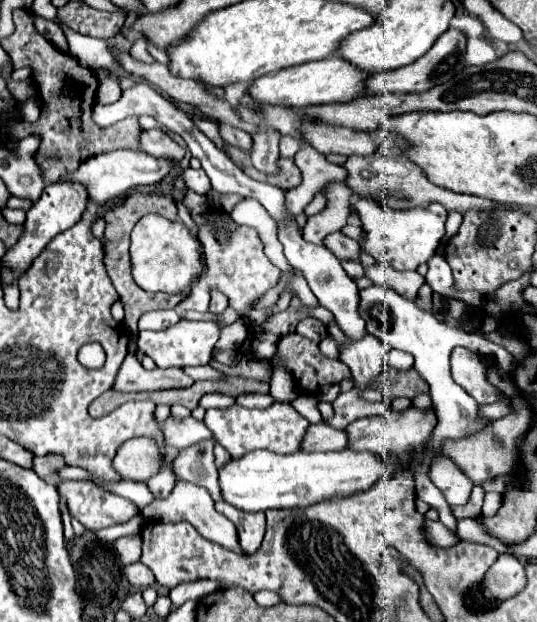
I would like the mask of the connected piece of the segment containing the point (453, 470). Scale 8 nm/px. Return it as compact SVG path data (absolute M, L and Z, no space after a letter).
M435 460L431 464L431 480L435 480L435 486L439 486L451 506L467 504L473 482L451 460Z

